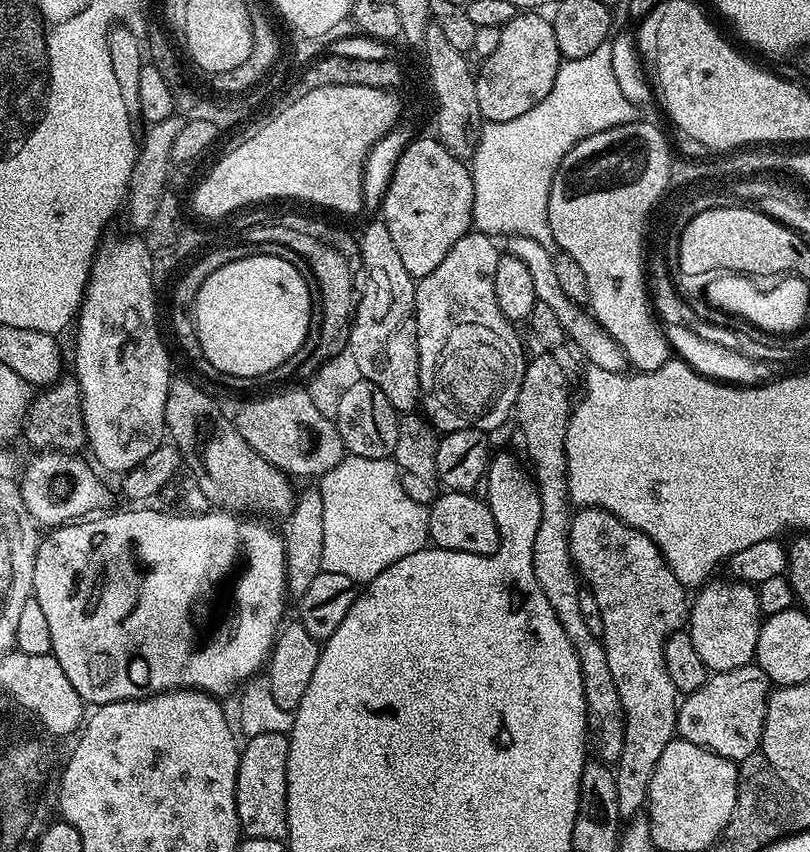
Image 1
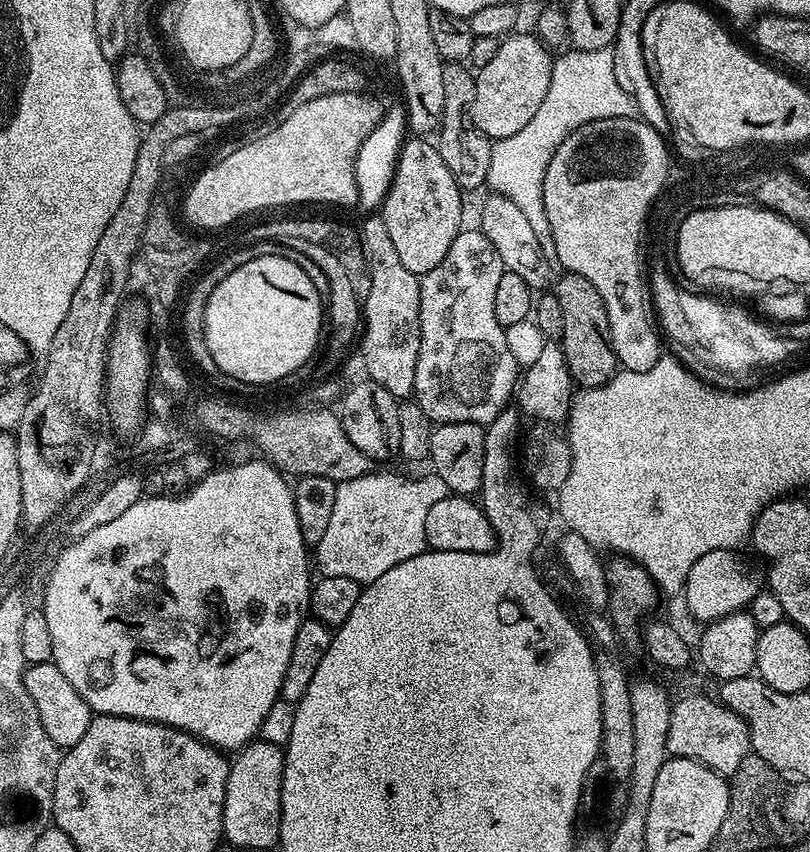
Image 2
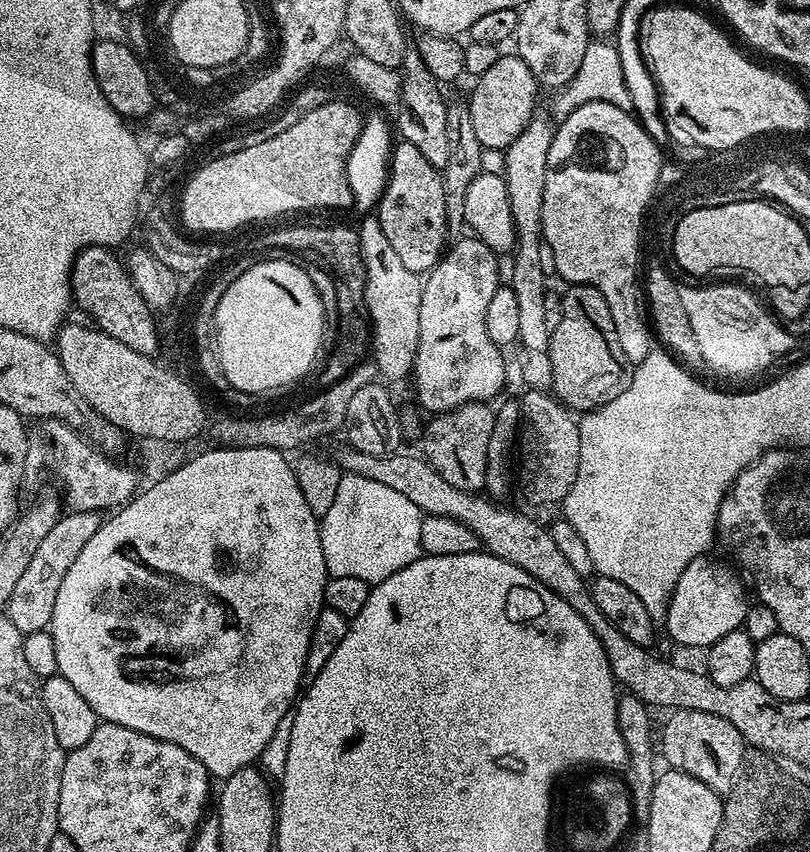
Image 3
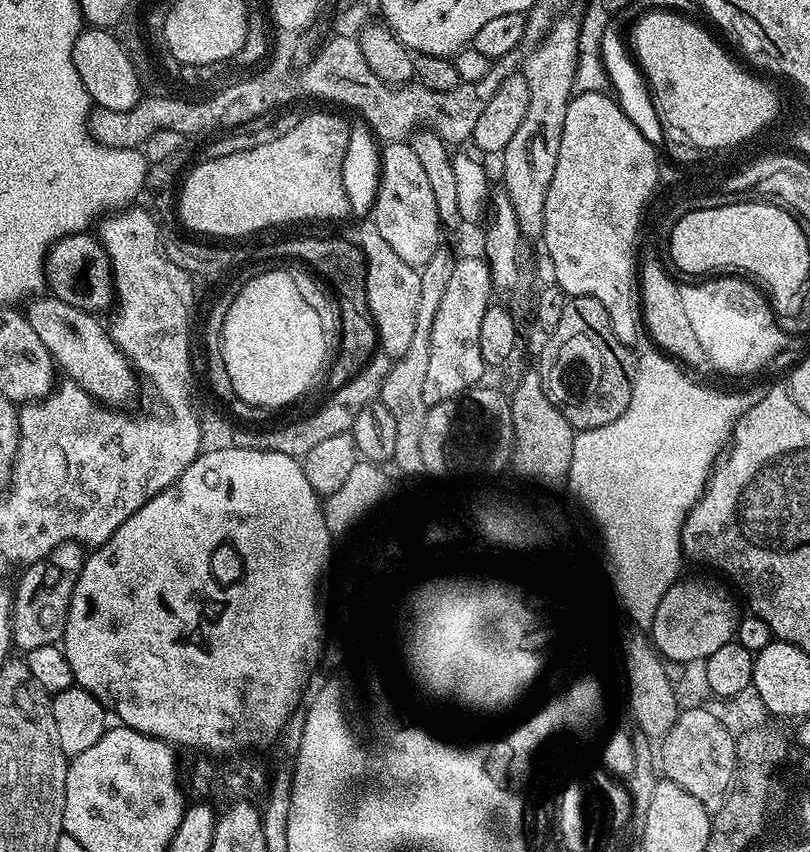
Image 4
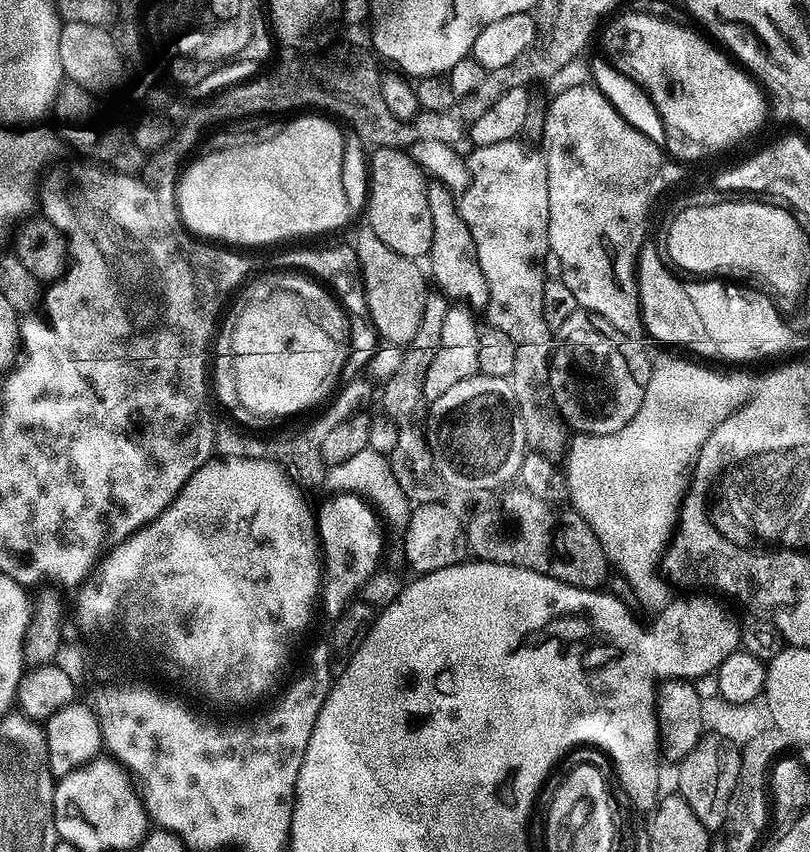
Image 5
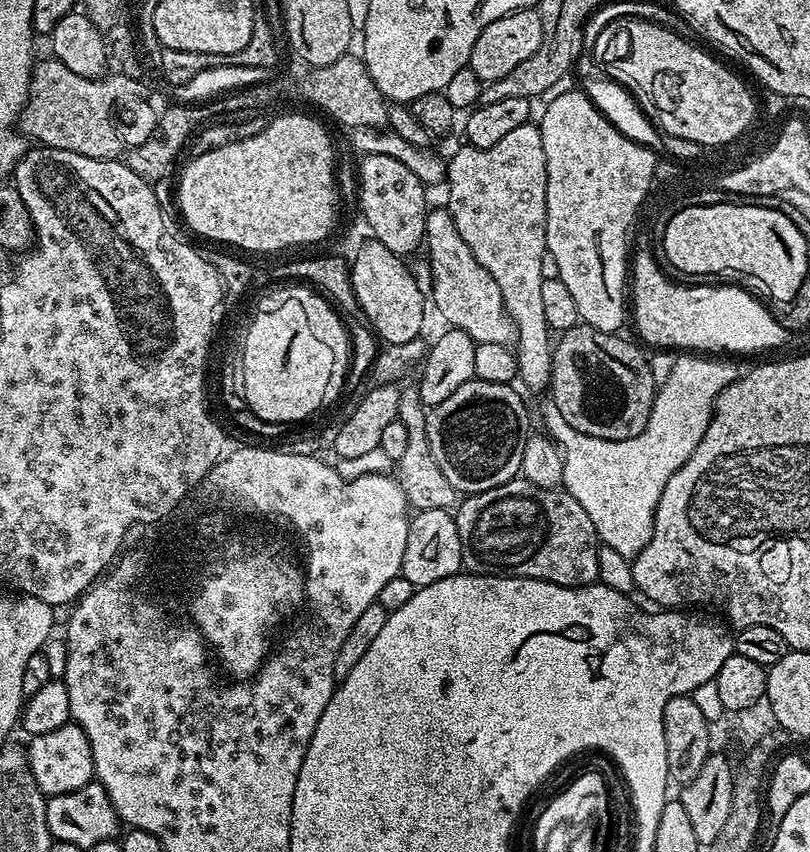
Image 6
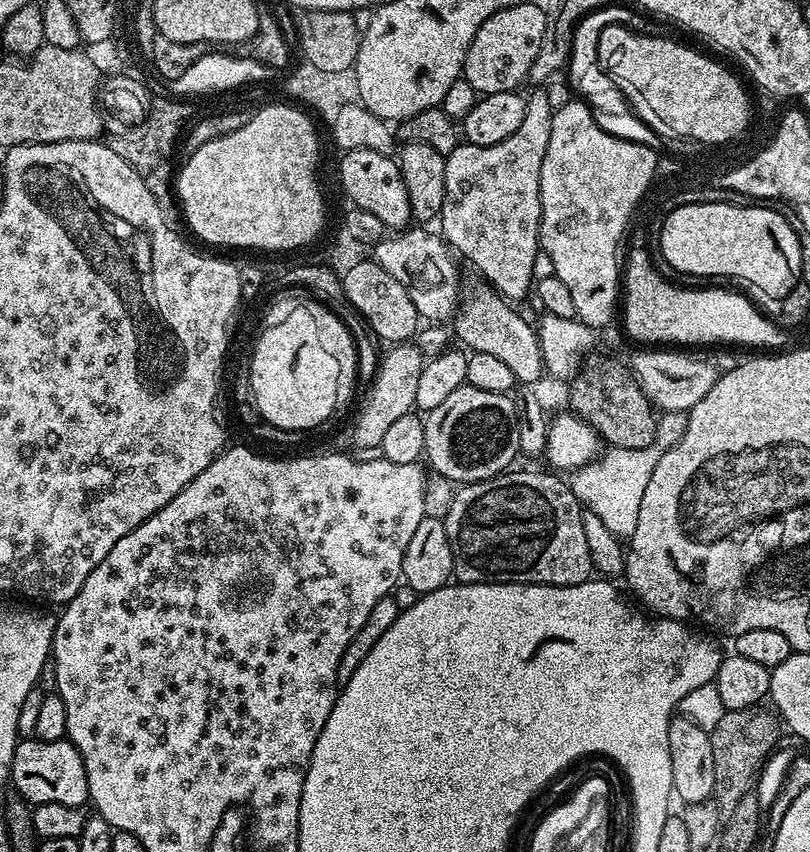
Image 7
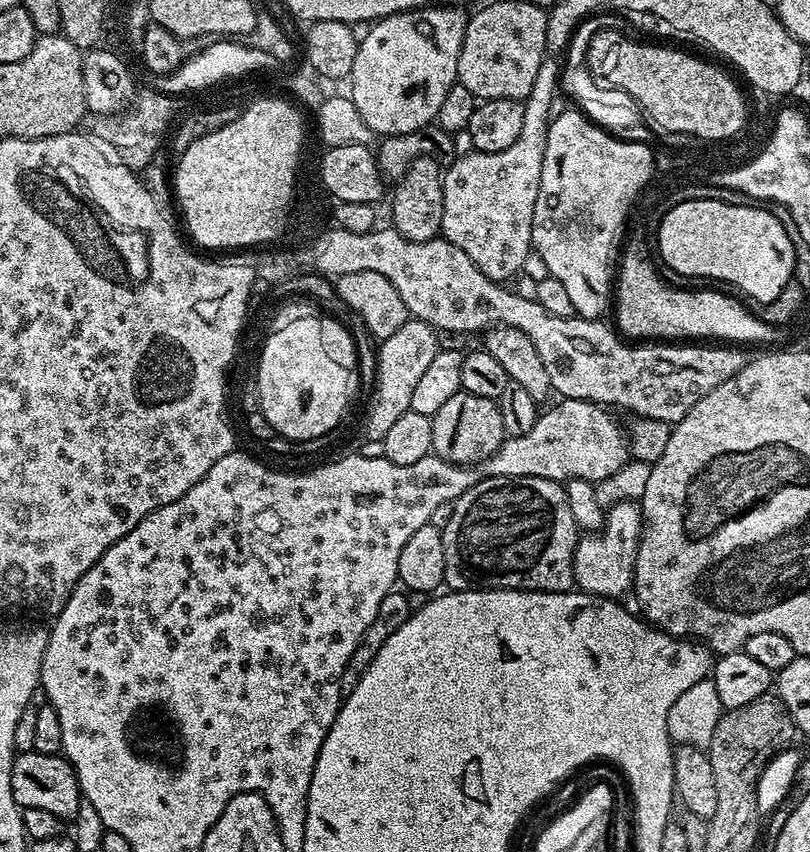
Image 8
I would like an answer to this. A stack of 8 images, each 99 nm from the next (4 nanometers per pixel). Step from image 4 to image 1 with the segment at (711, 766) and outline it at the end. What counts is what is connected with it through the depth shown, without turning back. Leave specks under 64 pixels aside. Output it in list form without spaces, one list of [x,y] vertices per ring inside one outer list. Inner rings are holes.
[[[755,662],[734,670],[711,673],[701,688],[687,693],[679,701],[676,736],[694,742],[694,746],[709,748],[714,754],[733,762],[757,755],[769,695],[768,675]]]

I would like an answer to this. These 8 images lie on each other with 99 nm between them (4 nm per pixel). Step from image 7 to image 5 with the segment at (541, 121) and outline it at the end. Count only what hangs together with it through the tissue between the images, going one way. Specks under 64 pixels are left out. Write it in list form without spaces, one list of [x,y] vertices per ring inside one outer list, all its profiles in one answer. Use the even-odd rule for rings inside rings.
[[[507,140],[506,142],[498,142],[491,146],[484,146],[472,150],[472,154],[467,155],[468,170],[470,176],[470,184],[465,189],[464,193],[459,197],[458,203],[460,205],[460,213],[463,221],[470,229],[470,234],[475,244],[475,253],[478,254],[479,266],[484,274],[487,282],[487,292],[489,298],[484,307],[484,314],[488,321],[487,325],[491,328],[502,330],[503,333],[510,335],[511,342],[514,343],[514,370],[511,372],[509,381],[514,390],[515,402],[518,403],[519,413],[522,414],[523,429],[526,433],[526,442],[529,451],[544,456],[547,459],[556,460],[567,451],[567,446],[570,442],[570,432],[564,423],[564,419],[560,416],[556,406],[552,400],[552,387],[549,384],[549,366],[551,364],[551,353],[554,347],[554,334],[552,329],[546,324],[546,320],[542,315],[542,286],[545,282],[544,275],[544,259],[549,255],[550,249],[548,247],[548,227],[549,227],[549,184],[548,184],[548,170],[547,165],[537,160],[536,157],[528,154],[520,145],[519,141]]]

